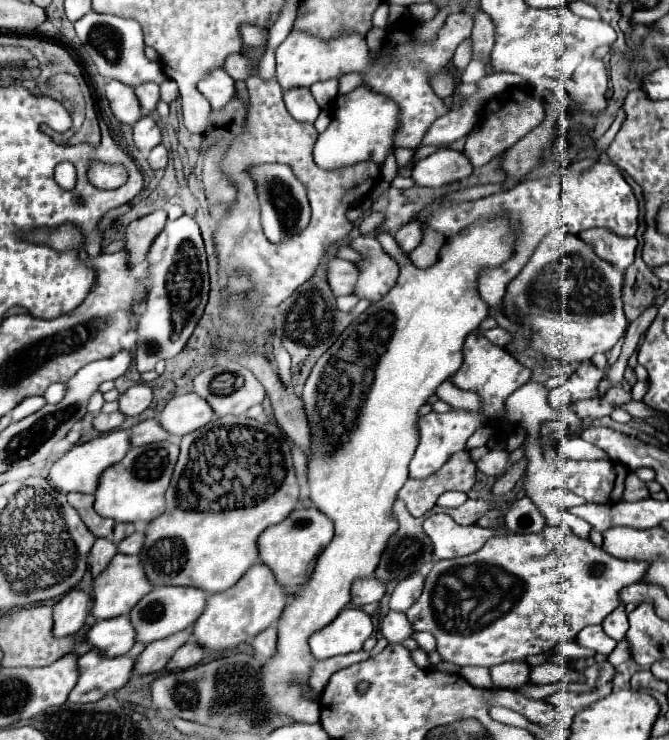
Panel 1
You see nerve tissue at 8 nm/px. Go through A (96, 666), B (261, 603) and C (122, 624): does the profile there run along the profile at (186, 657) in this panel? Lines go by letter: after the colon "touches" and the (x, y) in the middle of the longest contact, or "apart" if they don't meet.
A: apart
B: touches (200, 646)
C: apart

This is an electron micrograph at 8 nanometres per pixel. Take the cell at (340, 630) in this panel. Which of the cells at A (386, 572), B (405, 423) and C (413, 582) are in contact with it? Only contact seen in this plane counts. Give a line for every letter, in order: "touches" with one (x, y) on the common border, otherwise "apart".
A: apart
B: touches (319, 629)
C: apart

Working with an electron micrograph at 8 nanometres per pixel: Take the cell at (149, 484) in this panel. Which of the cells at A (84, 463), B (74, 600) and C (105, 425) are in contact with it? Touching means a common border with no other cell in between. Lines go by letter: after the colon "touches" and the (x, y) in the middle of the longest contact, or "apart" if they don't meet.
A: touches (107, 467)
B: apart
C: apart

